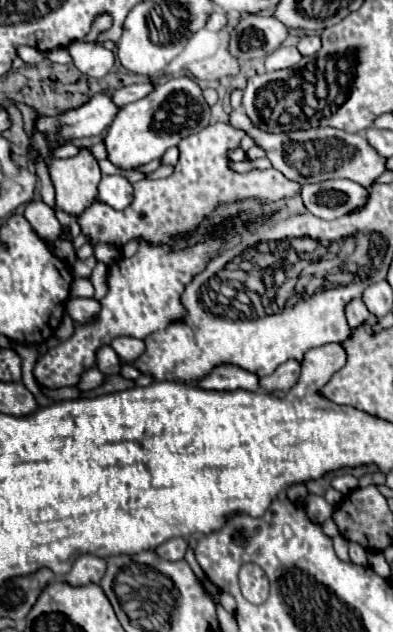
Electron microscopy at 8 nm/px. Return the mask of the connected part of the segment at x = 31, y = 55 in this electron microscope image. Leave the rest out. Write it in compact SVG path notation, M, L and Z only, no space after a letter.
M20 46L17 48L17 55L25 64L36 64L45 58L45 53L37 50L37 48L29 46Z

